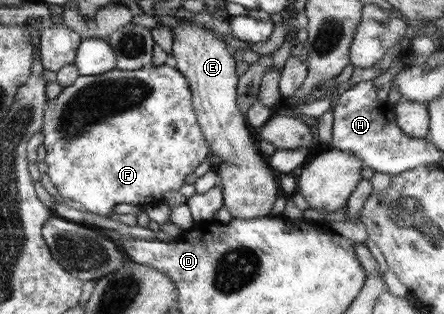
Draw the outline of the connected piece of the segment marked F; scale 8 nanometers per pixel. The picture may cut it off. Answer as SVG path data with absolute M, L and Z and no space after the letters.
M171 62L159 66L151 65L139 70L119 70L115 68L110 72L95 76L83 76L80 74L79 78L71 86L63 87L57 97L49 99L44 113L46 114L46 120L43 125L43 134L45 136L43 144L47 152L42 164L44 171L51 178L62 197L75 200L75 202L81 203L86 210L103 217L110 216L112 212L115 212L118 205L151 204L151 202L161 200L161 196L165 192L169 192L169 190L179 191L179 188L185 184L185 176L197 169L197 166L207 158L207 152L209 152L208 140L198 122L196 110L194 109L193 90L191 90L190 82L186 75L183 75L182 71L173 66Z

